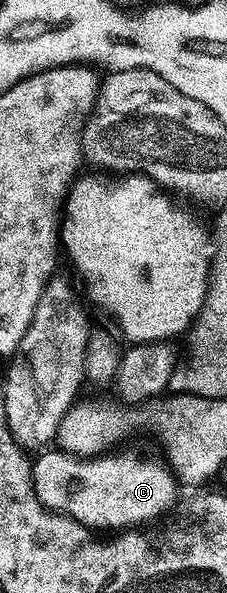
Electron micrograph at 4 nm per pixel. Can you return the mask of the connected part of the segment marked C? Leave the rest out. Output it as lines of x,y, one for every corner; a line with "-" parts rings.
62,449
51,450
34,456
31,480
39,500
52,511
68,515
92,529
131,529
158,520
172,506
177,480
166,462
142,459
124,449
96,457
71,455

